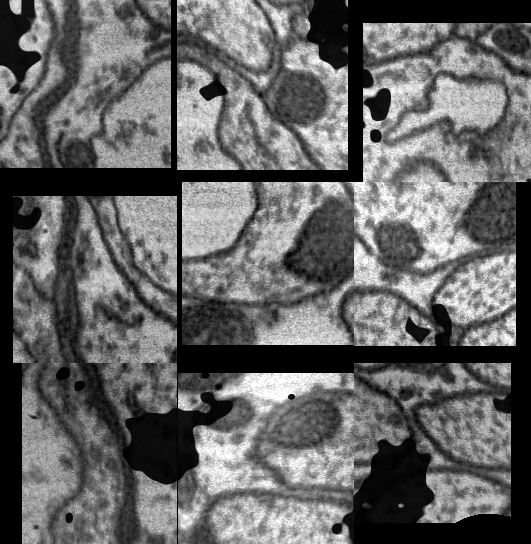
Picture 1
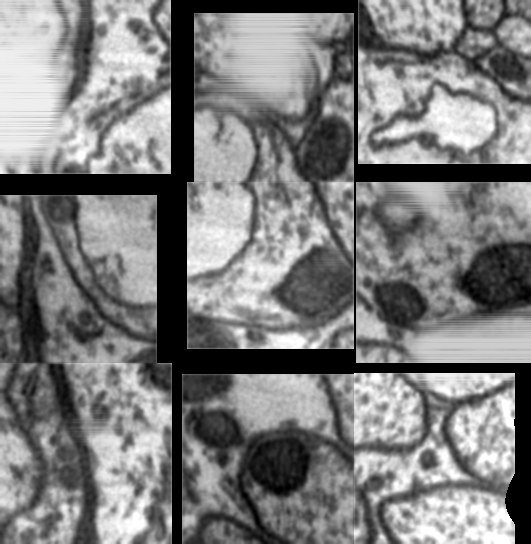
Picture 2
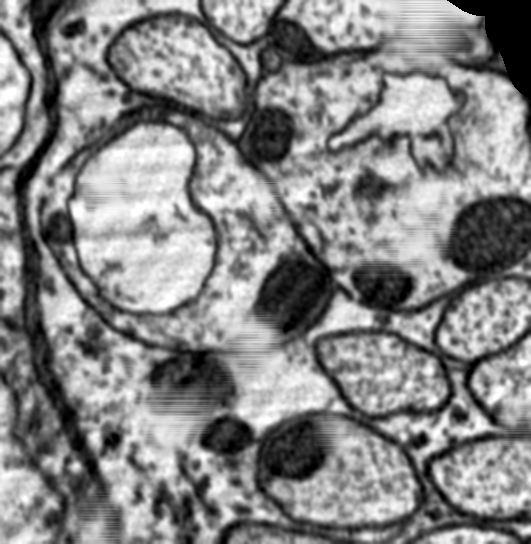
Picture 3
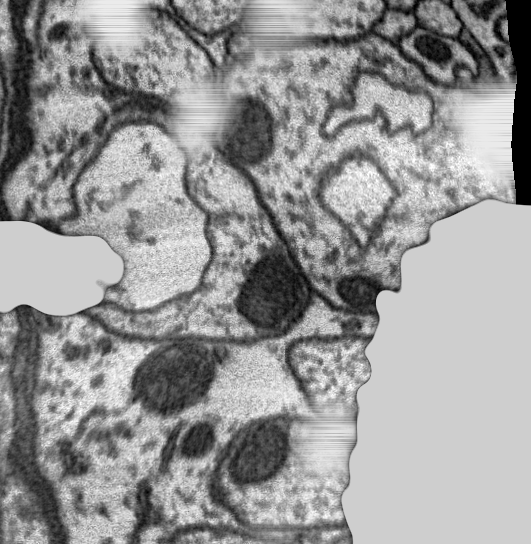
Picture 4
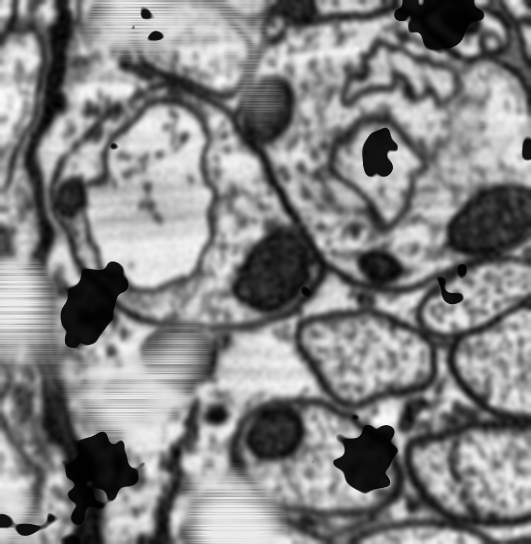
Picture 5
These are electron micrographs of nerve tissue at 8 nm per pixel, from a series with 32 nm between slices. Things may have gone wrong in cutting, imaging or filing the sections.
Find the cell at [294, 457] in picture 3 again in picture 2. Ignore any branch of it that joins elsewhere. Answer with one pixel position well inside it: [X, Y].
[301, 493]

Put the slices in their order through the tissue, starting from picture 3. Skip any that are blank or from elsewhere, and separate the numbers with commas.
3, 2, 1, 4, 5

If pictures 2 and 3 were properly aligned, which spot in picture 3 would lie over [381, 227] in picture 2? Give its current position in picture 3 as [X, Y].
[352, 207]

